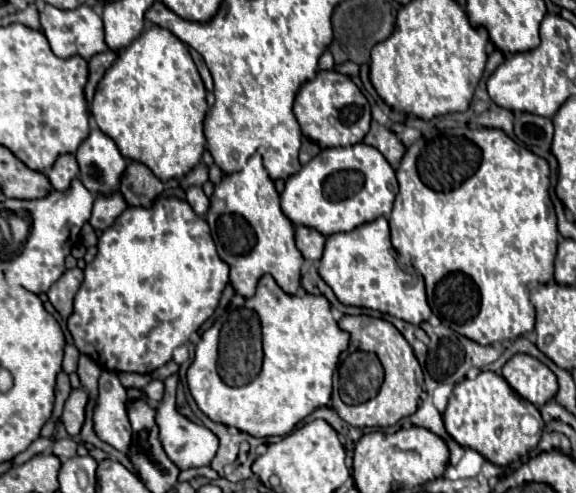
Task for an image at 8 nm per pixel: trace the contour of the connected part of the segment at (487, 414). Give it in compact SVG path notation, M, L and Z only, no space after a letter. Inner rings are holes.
M487 370L475 378L467 378L455 384L447 410L443 414L443 420L445 420L447 432L463 448L473 448L481 452L489 462L497 466L507 466L515 462L517 458L525 456L529 450L533 450L541 438L541 432L537 432L535 436L527 436L521 432L519 422L525 414L531 414L543 426L543 418L539 410L531 402L521 400L519 394L507 384L507 380L501 374Z

